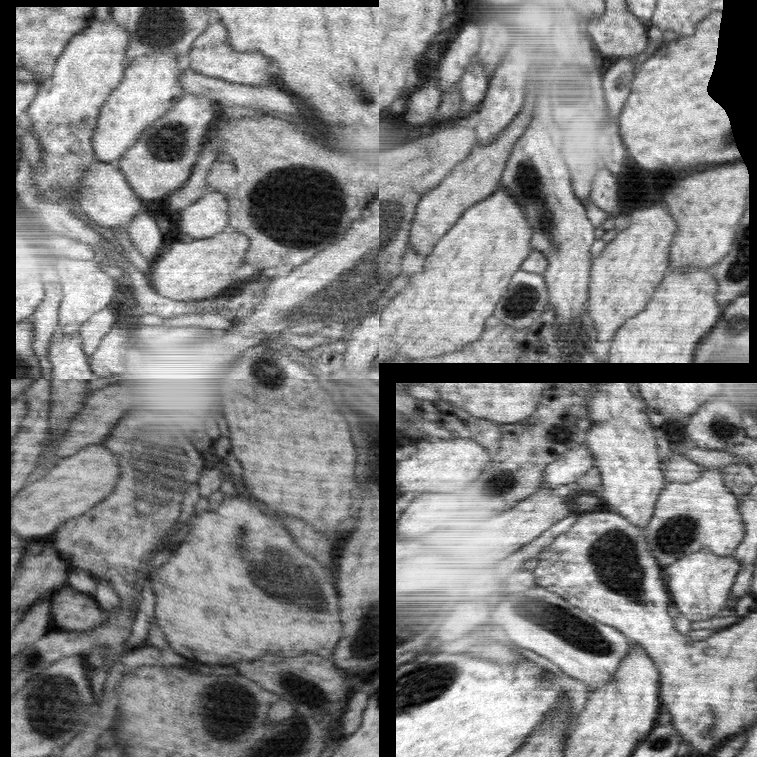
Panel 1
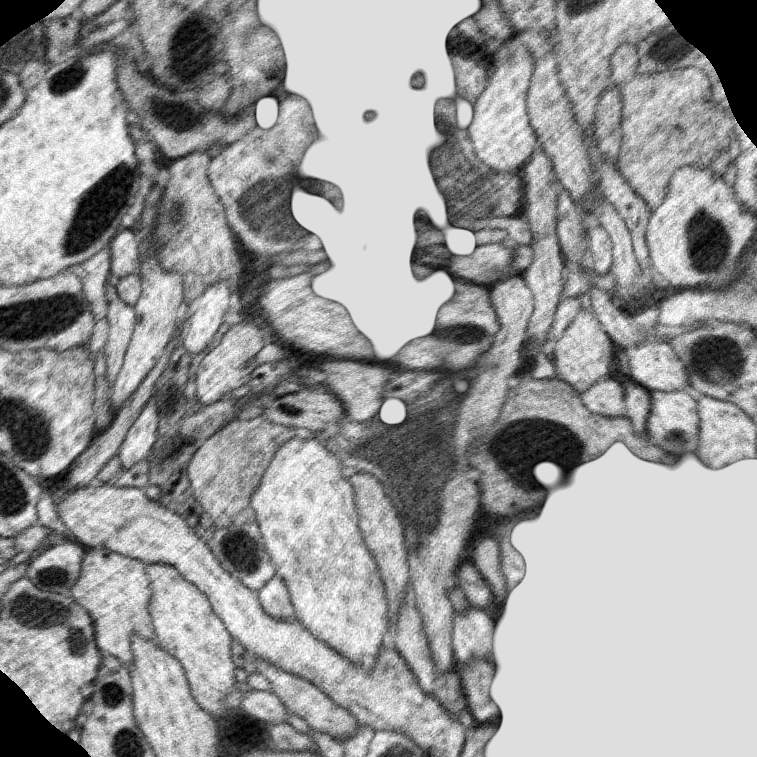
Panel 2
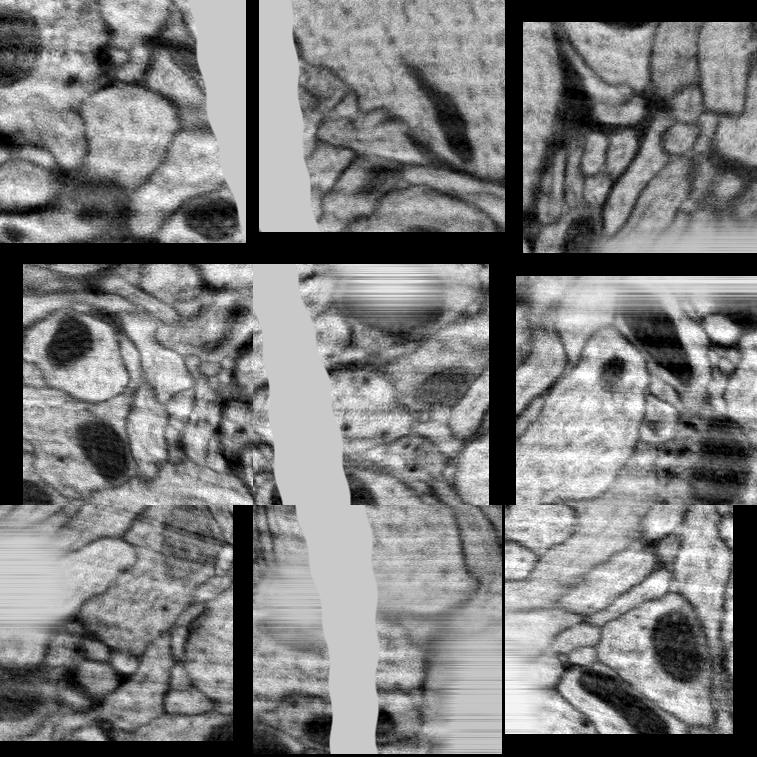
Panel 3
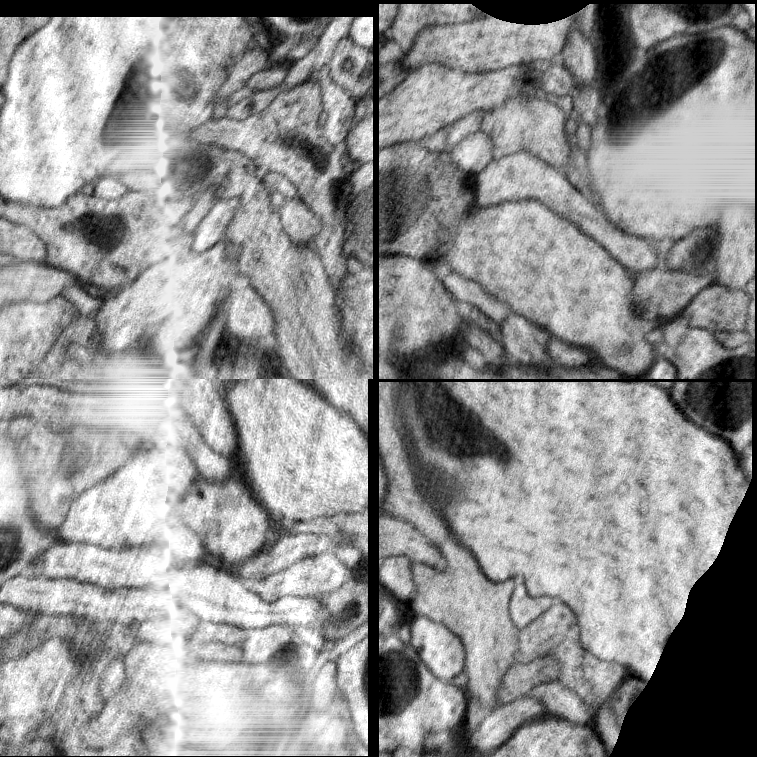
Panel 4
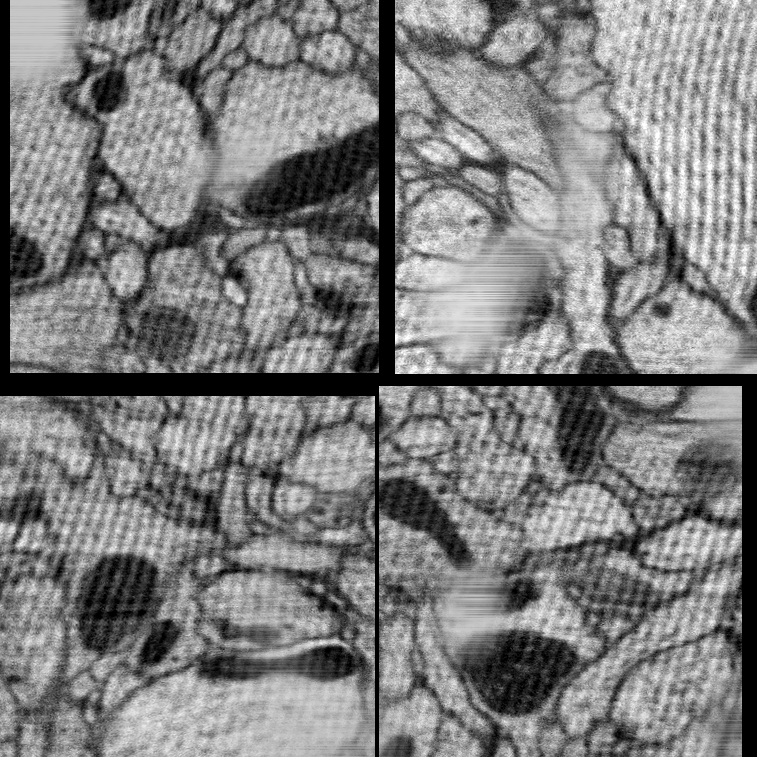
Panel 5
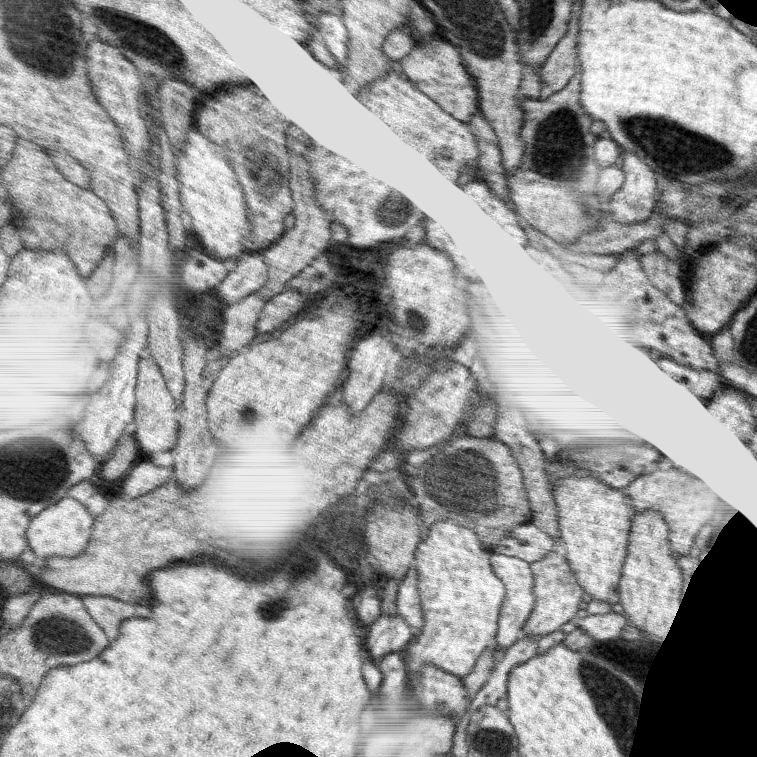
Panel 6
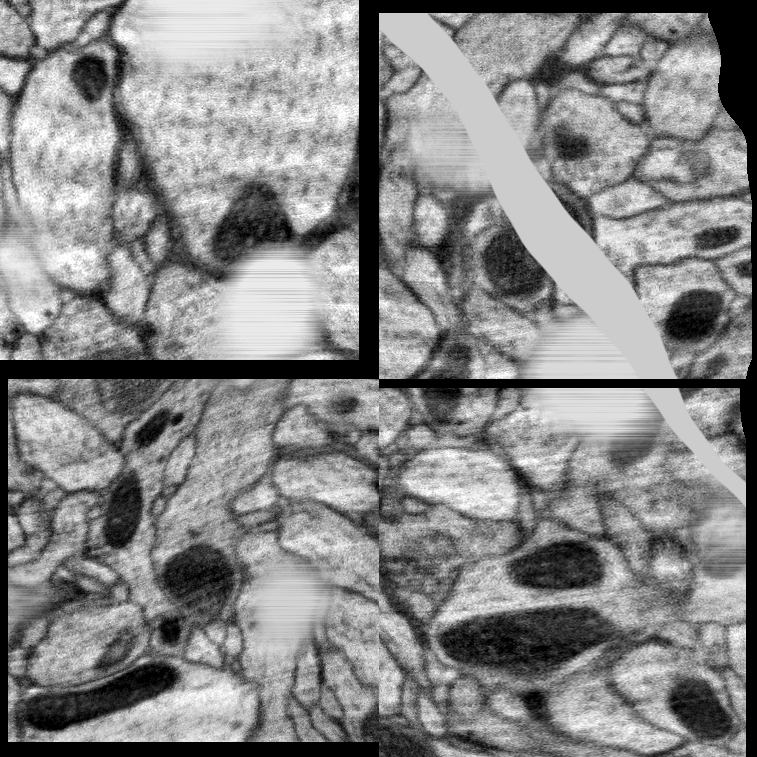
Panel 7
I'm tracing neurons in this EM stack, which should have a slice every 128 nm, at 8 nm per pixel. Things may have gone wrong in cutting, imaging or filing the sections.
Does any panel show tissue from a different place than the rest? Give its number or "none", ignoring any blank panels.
none

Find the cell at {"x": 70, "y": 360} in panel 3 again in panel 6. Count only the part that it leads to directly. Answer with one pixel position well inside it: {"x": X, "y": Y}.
{"x": 45, "y": 301}

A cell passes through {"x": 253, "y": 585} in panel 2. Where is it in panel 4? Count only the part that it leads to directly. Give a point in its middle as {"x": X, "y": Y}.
{"x": 473, "y": 153}

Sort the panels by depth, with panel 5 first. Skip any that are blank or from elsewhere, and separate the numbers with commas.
5, 7, 4, 6, 2, 1, 3

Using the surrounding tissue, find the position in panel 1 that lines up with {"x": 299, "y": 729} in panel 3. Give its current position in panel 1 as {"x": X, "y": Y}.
{"x": 260, "y": 679}

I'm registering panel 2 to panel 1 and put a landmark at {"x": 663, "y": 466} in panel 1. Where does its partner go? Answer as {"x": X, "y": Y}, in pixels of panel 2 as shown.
{"x": 64, "y": 528}

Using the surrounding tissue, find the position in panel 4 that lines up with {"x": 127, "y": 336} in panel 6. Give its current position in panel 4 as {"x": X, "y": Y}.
{"x": 255, "y": 611}

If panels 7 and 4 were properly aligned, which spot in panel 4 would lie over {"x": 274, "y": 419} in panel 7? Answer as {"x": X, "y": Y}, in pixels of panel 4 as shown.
{"x": 248, "y": 290}

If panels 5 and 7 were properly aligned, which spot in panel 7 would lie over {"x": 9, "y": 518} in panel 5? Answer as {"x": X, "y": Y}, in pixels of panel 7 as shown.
{"x": 296, "y": 475}

